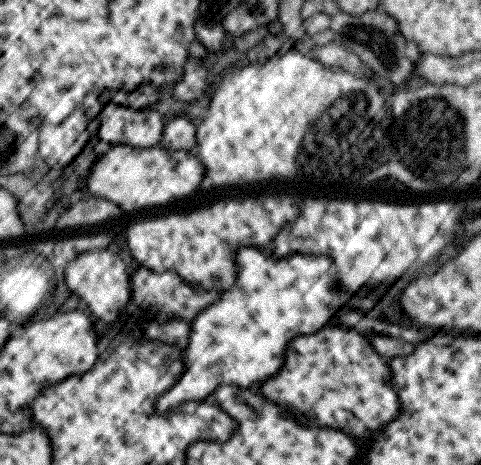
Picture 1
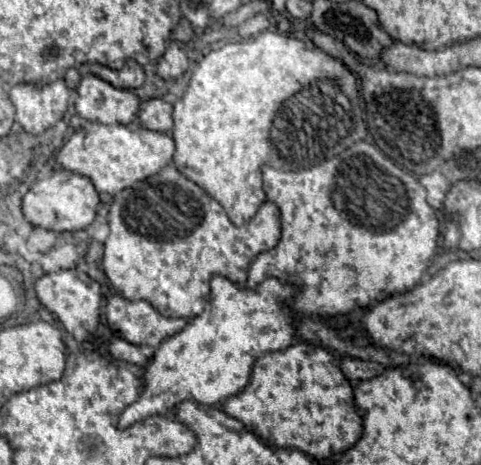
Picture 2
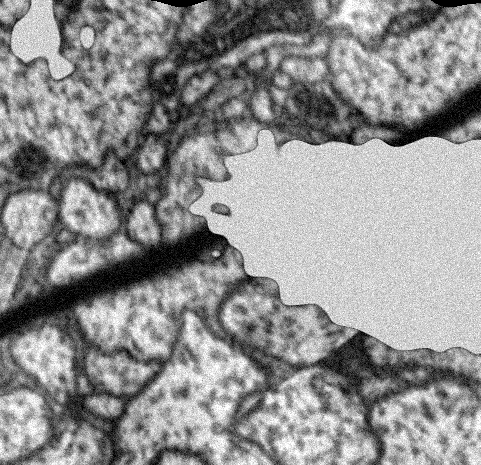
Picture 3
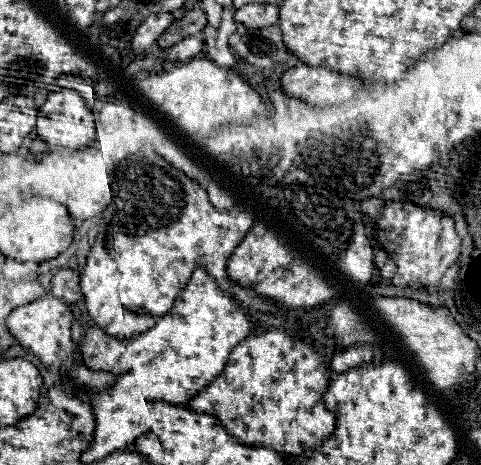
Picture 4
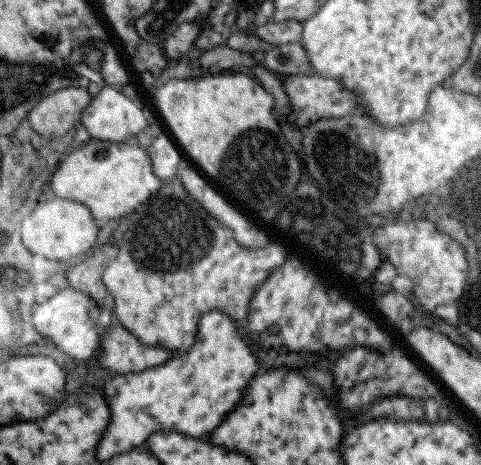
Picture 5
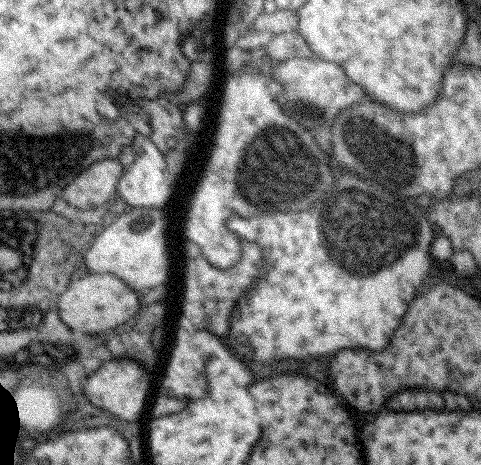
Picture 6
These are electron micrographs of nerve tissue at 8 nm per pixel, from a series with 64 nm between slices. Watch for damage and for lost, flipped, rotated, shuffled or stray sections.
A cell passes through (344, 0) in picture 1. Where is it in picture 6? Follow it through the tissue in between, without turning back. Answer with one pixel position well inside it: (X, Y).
(278, 23)

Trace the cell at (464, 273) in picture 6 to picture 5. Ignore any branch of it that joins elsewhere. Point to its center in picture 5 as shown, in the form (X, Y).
(402, 285)

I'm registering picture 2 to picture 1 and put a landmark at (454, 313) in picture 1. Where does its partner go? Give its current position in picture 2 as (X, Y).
(425, 334)

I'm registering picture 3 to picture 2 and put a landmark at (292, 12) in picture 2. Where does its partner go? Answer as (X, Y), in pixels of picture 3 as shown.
(265, 94)

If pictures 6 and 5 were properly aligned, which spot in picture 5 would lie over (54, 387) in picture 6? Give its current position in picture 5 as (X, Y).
(0, 311)

